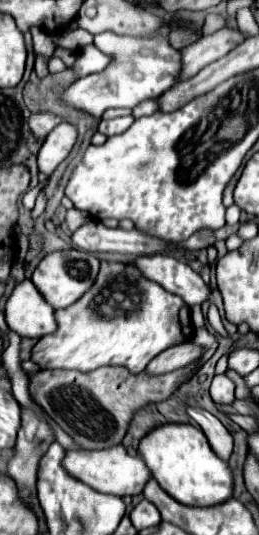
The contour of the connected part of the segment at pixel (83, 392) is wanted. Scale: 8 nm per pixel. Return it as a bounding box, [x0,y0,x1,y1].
[29,360,201,450]

